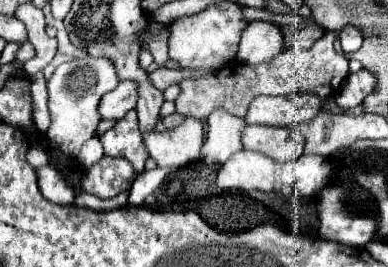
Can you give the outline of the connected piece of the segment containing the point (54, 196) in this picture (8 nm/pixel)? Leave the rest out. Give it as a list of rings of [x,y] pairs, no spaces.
[[[48,163],[40,169],[36,169],[36,175],[38,175],[38,187],[40,187],[40,193],[52,201],[52,203],[58,203],[58,205],[72,205],[75,200],[75,192],[71,187],[68,187],[67,183],[60,177],[58,169]]]

